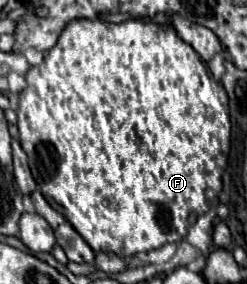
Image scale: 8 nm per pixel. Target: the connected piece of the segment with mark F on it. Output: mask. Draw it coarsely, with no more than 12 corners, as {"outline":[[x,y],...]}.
{"outline":[[74,20],[26,74],[38,190],[94,252],[182,242],[228,96],[172,26]]}

